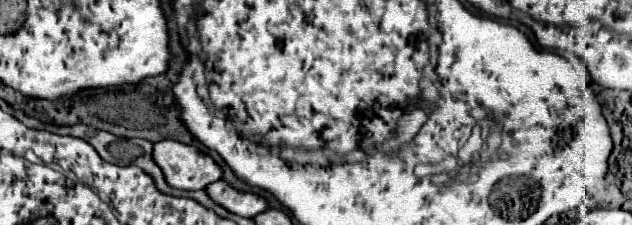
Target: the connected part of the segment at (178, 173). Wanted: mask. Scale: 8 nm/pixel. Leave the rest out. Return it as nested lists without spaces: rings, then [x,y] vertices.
[[[173,139],[153,143],[153,161],[163,171],[167,185],[175,187],[175,189],[185,189],[185,191],[205,189],[205,185],[221,179],[221,169],[209,155],[197,151],[193,145],[183,145],[183,143],[173,141]]]

